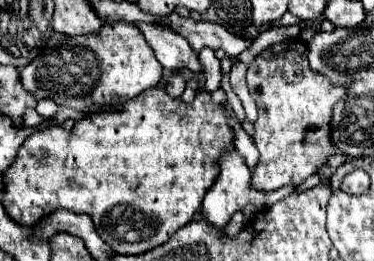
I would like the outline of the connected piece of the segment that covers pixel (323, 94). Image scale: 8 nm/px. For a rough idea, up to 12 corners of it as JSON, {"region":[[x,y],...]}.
{"region":[[297,39],[245,77],[259,109],[251,187],[303,183],[333,155],[345,95]]}

